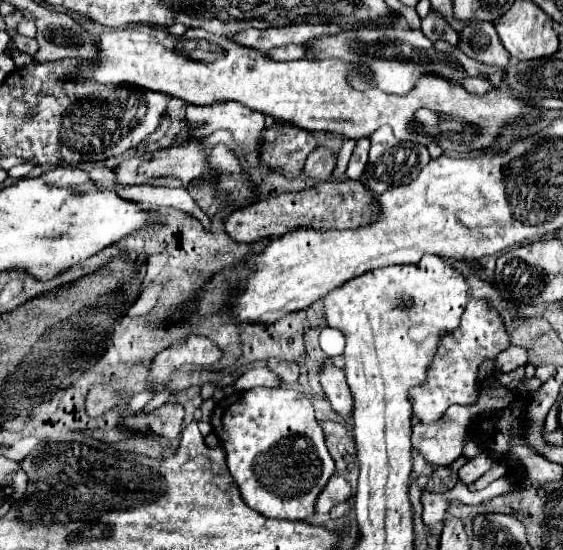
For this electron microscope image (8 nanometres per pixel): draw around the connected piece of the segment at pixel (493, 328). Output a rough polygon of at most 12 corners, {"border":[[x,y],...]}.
{"border":[[469,297],[409,391],[421,423],[475,405],[479,367],[511,333],[489,299]]}

